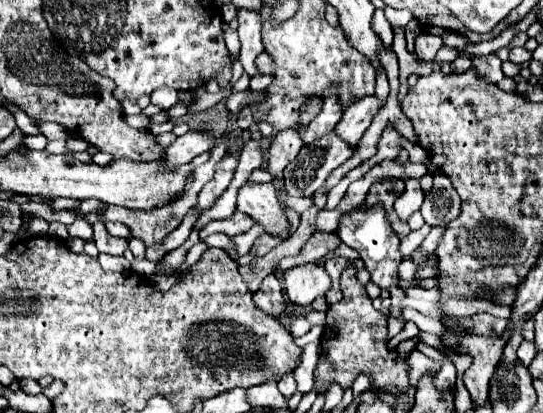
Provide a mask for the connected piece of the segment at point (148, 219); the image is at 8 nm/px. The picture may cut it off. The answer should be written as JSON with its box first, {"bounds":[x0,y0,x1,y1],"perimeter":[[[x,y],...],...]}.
{"bounds":[99,191,197,247],"perimeter":[[[191,191],[191,201],[171,203],[161,209],[151,209],[147,213],[143,213],[143,211],[135,213],[133,209],[107,205],[103,209],[103,213],[99,213],[99,219],[101,221],[121,221],[123,225],[129,227],[131,235],[139,237],[149,247],[153,243],[163,241],[167,233],[171,233],[175,227],[179,227],[185,213],[195,203],[197,203],[197,191]]]}

